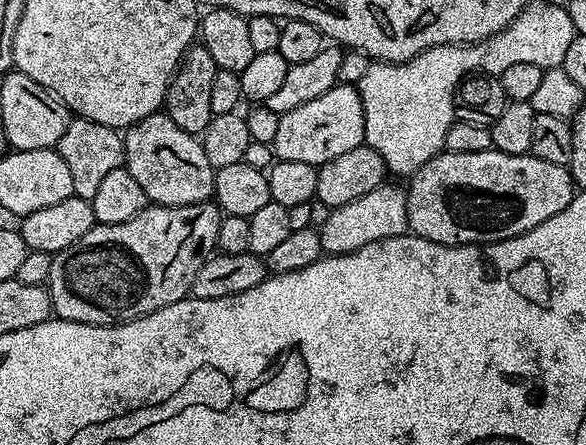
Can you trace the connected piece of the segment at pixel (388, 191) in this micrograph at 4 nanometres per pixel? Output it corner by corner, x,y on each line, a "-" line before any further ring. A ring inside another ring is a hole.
384,182
376,190
368,190
361,198
344,202
344,206
331,208
325,213
326,221
320,224
318,237
322,243
323,253
331,256
343,256
368,242
380,242
384,238
405,236
408,232
408,206
406,205
406,188

